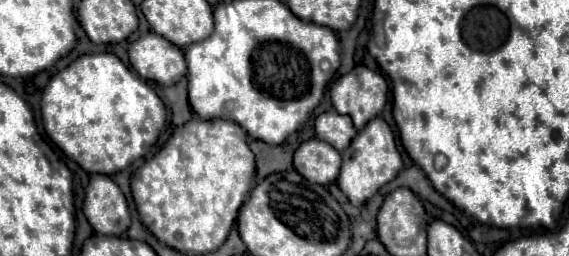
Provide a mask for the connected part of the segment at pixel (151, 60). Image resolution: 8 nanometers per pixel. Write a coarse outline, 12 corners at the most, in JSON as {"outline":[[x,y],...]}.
{"outline":[[152,31],[130,45],[142,79],[174,85],[186,75],[182,49]]}

